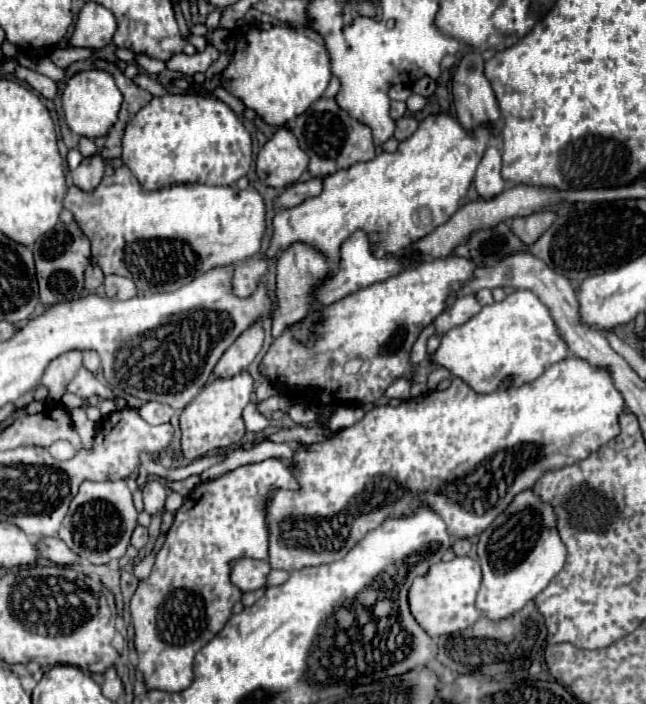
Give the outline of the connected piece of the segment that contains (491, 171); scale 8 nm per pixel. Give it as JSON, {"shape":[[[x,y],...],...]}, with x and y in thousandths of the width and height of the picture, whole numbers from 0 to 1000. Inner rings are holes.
{"shape":[[[760,205],[751,213],[732,261],[735,261],[738,273],[741,273],[741,278],[754,281],[754,284],[766,281],[769,276],[779,273],[782,259],[776,253],[776,216],[772,216],[772,210],[766,205]]]}

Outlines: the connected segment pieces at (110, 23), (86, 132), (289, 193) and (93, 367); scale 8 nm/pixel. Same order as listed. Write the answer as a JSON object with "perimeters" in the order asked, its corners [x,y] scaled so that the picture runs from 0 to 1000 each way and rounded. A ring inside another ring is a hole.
{"perimeters":[[[[135,3],[122,23],[107,63],[116,68],[163,68],[178,48],[178,23],[150,3]]],[[[163,99],[119,102],[116,108],[110,108],[104,114],[104,119],[98,125],[94,151],[101,159],[101,173],[113,190],[150,196],[150,193],[163,193],[166,185],[181,170],[181,162],[187,153],[187,131],[181,128],[175,108]]],[[[481,253],[475,259],[460,259],[447,267],[441,267],[429,281],[426,281],[426,293],[429,295],[450,295],[466,290],[472,281],[491,278],[497,273],[497,253]]],[[[132,497],[132,500],[128,500],[128,520],[132,520],[135,526],[150,528],[153,517],[156,517],[156,511],[153,511],[153,503],[150,503],[150,500],[144,500],[144,497]]]]}

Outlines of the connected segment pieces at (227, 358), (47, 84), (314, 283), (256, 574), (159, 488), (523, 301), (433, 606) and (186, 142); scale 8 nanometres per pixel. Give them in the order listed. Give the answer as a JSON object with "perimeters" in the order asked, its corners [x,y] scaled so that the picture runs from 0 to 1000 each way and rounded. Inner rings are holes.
{"perimeters":[[[[398,455],[348,497],[348,503],[333,520],[333,531],[339,537],[354,537],[361,531],[376,528],[395,511],[404,491],[407,491],[407,460]]],[[[26,97],[26,108],[33,114],[39,114],[48,125],[54,125],[68,139],[82,142],[87,138],[88,119],[79,111],[67,108],[67,105],[54,102],[54,99],[45,99],[45,97]]],[[[454,347],[444,352],[429,369],[429,438],[423,440],[423,480],[432,480],[444,466],[469,457],[478,446],[488,443],[491,432],[491,412],[494,406],[522,389],[522,378],[503,369],[485,349],[475,347]]],[[[367,793],[358,798],[358,827],[373,838],[398,838],[410,832],[410,818],[416,813],[416,801],[410,795],[392,793]]],[[[243,682],[228,685],[228,688],[221,690],[224,724],[228,724],[234,733],[243,730],[243,727],[249,727],[252,719],[255,719],[255,705],[259,705],[259,699],[255,699],[255,690],[252,690],[249,685],[243,685]]],[[[797,412],[779,429],[751,435],[726,457],[683,477],[680,494],[664,506],[676,520],[686,520],[698,534],[714,537],[738,560],[769,557],[785,537],[791,548],[810,548],[837,534],[853,517],[878,506],[878,491],[862,474],[856,452],[837,426],[819,412]]],[[[726,790],[701,793],[695,798],[670,801],[658,818],[646,818],[633,835],[633,866],[649,889],[667,903],[695,903],[729,892],[745,869],[735,864],[735,847],[745,832],[745,807],[738,795]]],[[[255,134],[255,136],[240,136],[231,145],[231,151],[221,151],[200,170],[190,193],[187,224],[224,270],[243,270],[243,264],[262,264],[274,259],[358,264],[373,250],[382,250],[392,230],[392,202],[373,170],[348,145],[302,134]]]]}

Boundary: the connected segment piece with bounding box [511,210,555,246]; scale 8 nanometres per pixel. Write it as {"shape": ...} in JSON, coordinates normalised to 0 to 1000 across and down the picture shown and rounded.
{"shape":[[[828,301],[816,310],[797,310],[791,318],[794,332],[810,344],[810,347],[825,347],[853,318],[856,318],[859,304],[856,301]]]}

